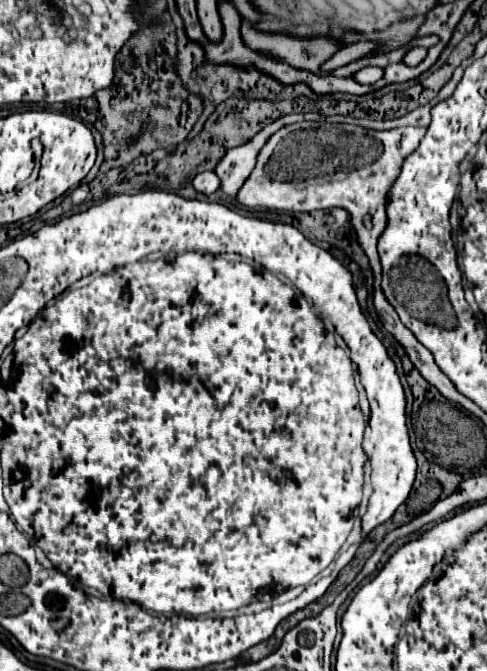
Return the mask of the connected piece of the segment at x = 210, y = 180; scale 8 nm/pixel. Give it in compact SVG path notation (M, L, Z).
M206 171L206 173L200 173L194 177L194 189L204 193L204 195L212 195L220 189L220 179L216 173L212 171Z

